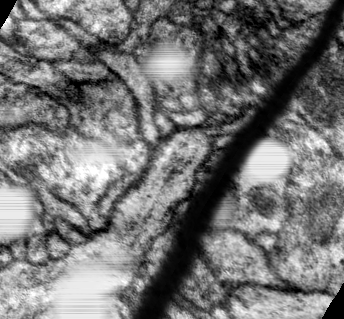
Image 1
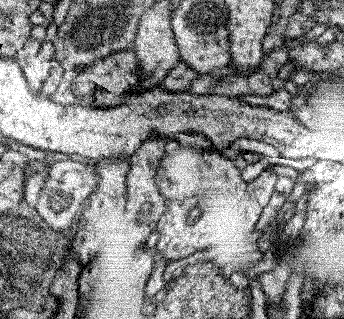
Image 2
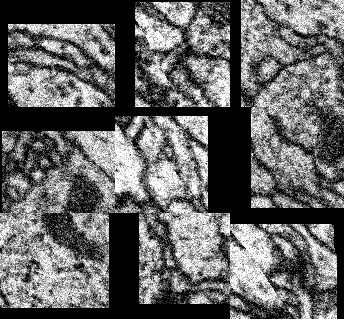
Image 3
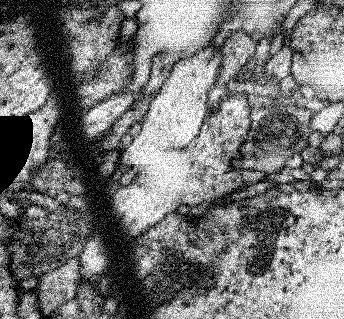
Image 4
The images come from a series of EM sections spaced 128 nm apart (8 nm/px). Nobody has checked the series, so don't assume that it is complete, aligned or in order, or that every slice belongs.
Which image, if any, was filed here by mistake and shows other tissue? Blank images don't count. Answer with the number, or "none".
none

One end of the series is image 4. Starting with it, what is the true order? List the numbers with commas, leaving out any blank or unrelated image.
4, 3, 2, 1

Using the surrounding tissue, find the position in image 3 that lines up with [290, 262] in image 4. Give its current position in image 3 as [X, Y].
[55, 263]

